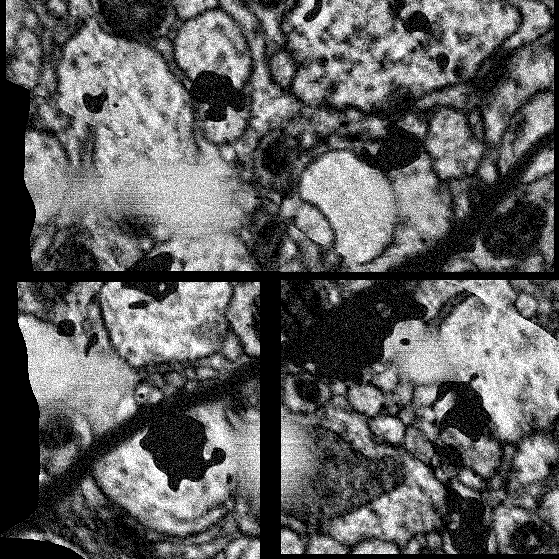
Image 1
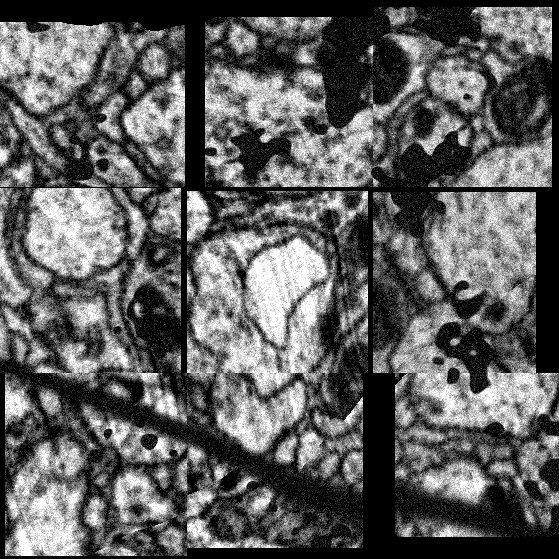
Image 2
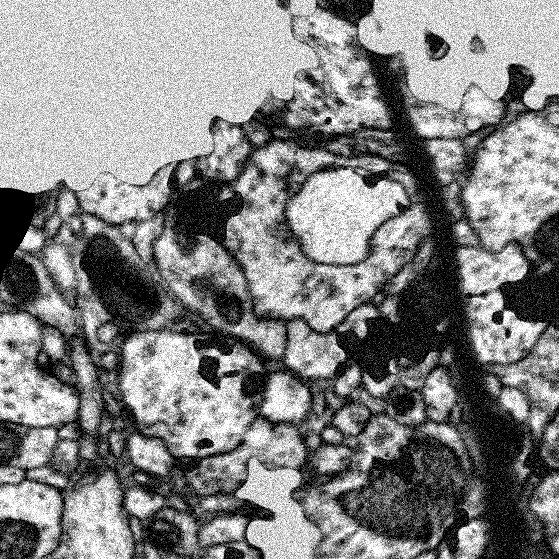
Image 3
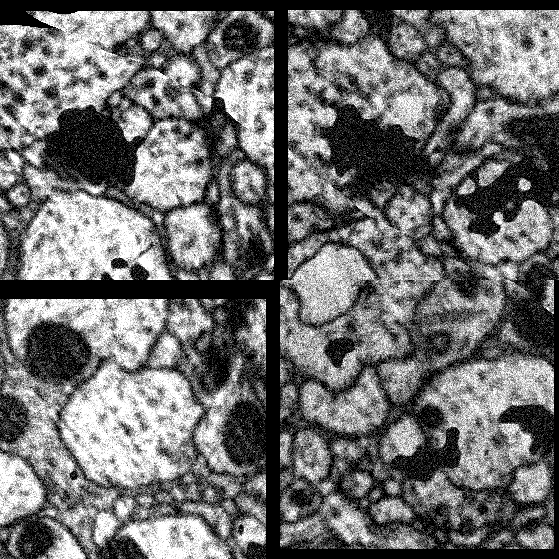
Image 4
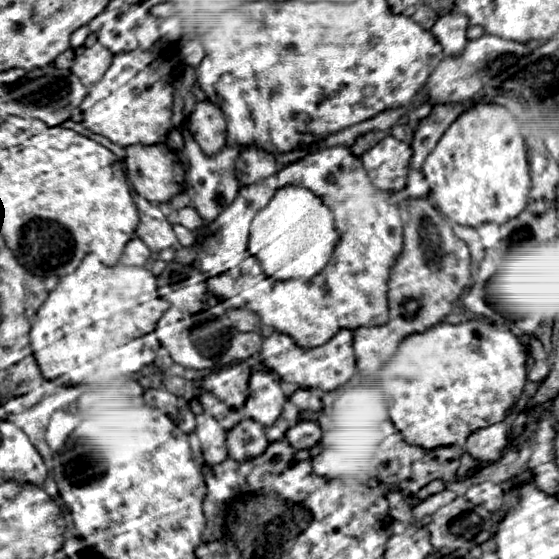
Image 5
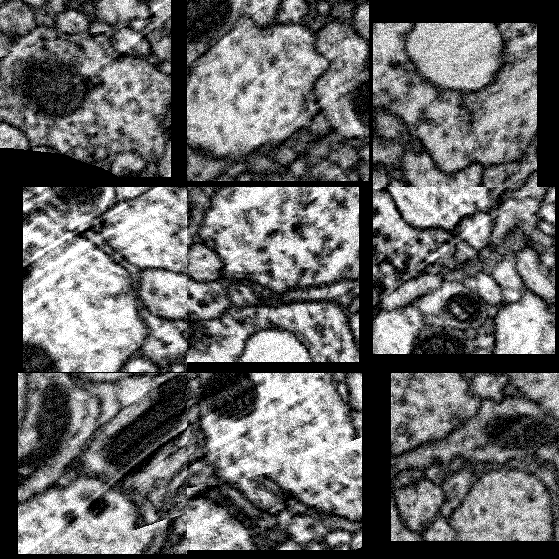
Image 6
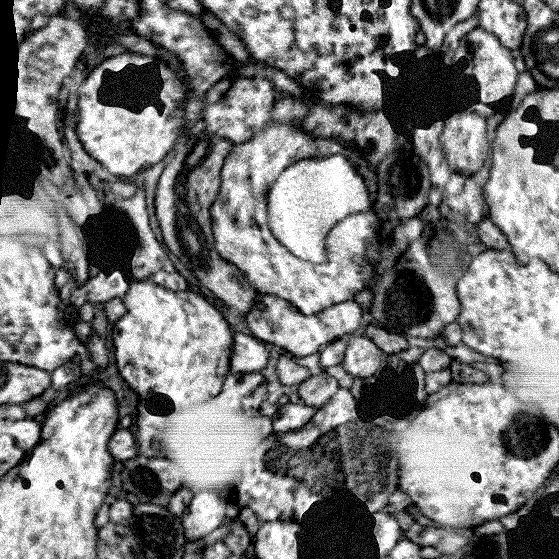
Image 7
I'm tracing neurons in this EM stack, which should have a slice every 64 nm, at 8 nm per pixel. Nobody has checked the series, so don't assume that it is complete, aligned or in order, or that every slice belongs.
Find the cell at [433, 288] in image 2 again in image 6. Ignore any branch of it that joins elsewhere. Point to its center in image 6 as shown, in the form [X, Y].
[293, 10]

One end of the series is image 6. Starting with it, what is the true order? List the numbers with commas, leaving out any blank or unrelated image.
6, 5, 4, 3, 1, 7, 2

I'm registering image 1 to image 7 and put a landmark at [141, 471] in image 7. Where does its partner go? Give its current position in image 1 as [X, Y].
[532, 529]

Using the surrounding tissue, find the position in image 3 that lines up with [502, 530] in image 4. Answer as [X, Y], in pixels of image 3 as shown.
[174, 496]

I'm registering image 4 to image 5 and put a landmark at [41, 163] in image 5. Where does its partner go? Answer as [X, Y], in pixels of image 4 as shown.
[76, 249]

